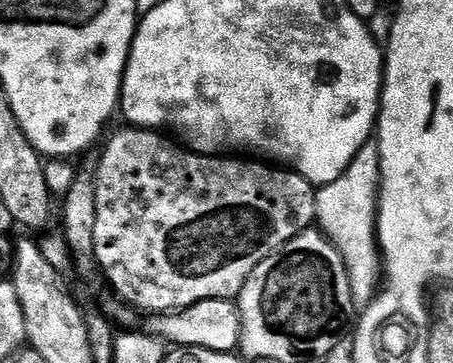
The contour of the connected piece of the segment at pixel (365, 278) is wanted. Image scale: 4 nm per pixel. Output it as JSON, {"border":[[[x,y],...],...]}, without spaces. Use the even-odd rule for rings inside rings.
{"border":[[[364,152],[358,154],[353,165],[343,173],[341,178],[322,187],[317,194],[318,225],[326,231],[344,254],[348,270],[351,273],[352,287],[360,295],[367,294],[366,296],[374,295],[381,286],[381,247],[377,237],[377,170],[374,170],[374,166],[377,165],[376,167],[378,167],[380,162],[381,158],[378,153]]]}

